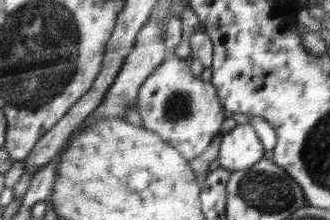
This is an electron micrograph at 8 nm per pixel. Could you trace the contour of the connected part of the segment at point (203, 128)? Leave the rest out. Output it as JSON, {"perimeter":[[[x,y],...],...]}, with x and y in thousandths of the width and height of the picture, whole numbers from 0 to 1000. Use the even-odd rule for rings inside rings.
{"perimeter":[[[509,245],[503,268],[427,382],[415,427],[412,500],[433,550],[433,582],[482,614],[576,732],[621,686],[648,623],[664,618],[688,541],[664,464],[652,395],[603,350],[585,350],[579,273]]]}

